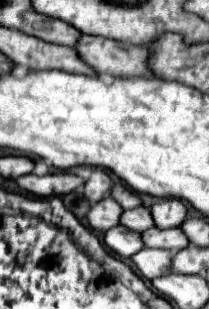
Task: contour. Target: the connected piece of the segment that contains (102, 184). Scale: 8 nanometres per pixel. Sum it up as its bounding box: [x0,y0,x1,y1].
[82,168,114,204]

